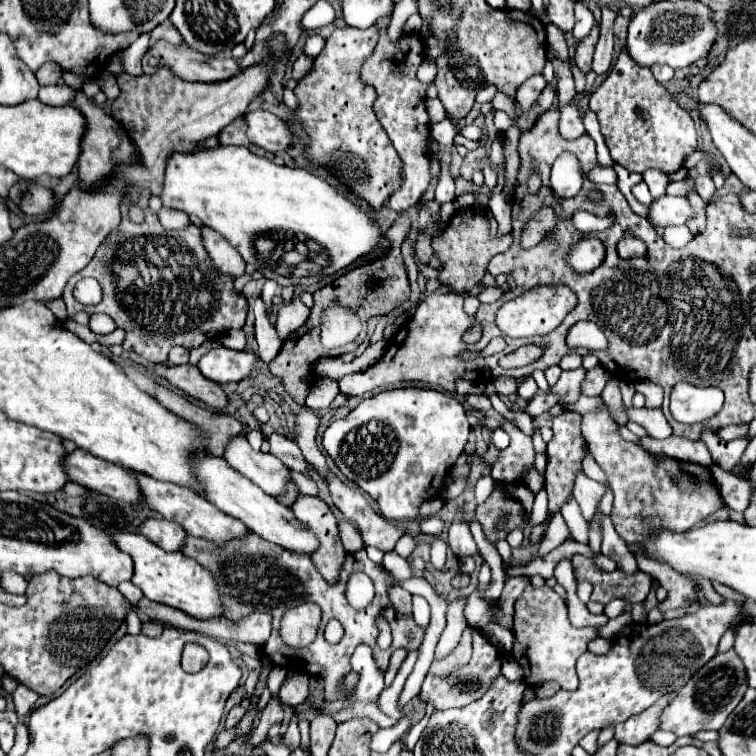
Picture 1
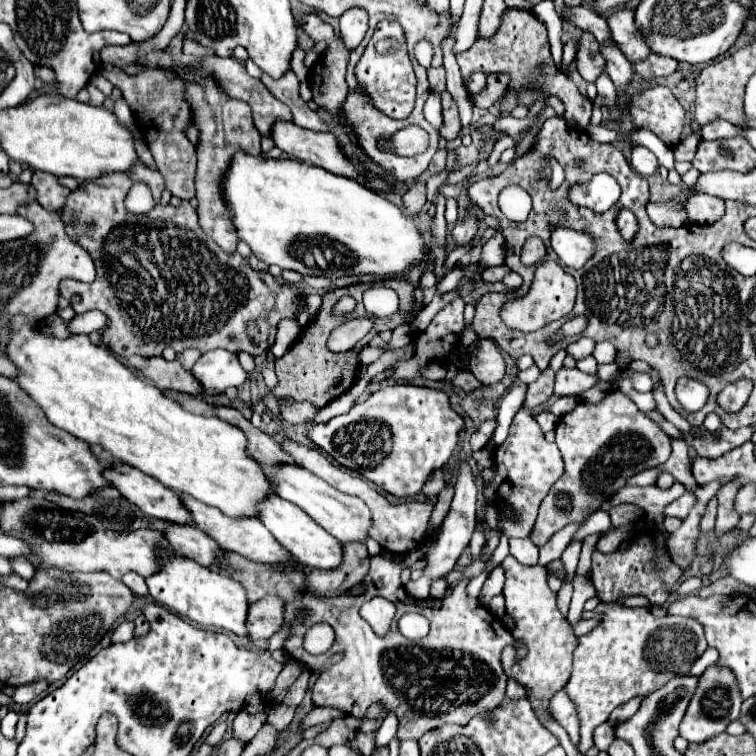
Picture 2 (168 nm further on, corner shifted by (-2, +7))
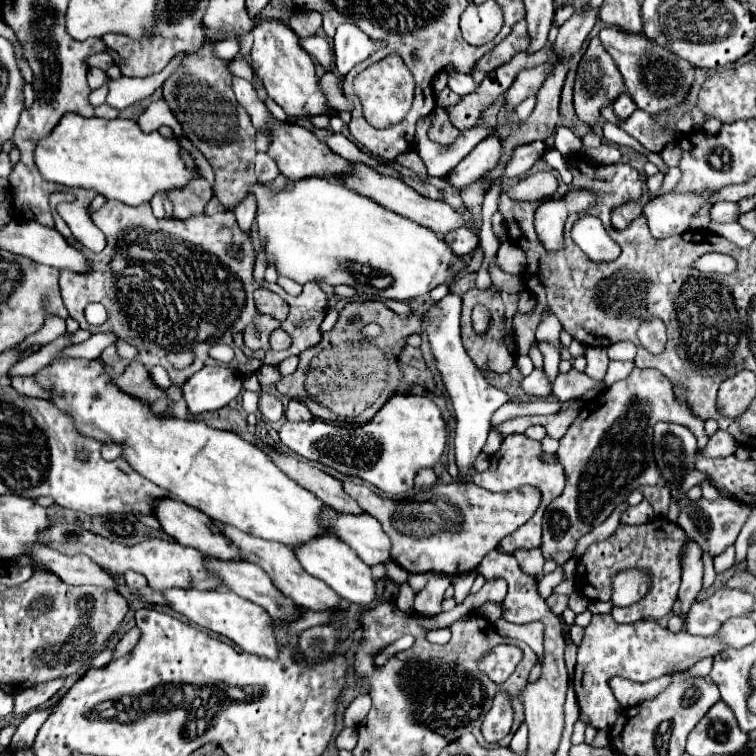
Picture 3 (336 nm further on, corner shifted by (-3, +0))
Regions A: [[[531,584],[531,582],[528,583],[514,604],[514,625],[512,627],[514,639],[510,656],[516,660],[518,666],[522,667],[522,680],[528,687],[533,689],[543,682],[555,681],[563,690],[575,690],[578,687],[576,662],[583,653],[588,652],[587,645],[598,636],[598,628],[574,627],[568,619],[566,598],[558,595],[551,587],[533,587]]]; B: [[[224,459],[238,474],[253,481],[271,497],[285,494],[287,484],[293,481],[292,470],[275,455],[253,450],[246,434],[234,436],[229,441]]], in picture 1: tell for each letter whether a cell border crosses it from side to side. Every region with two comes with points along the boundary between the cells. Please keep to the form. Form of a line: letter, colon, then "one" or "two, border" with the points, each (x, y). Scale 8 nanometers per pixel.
A: one
B: one

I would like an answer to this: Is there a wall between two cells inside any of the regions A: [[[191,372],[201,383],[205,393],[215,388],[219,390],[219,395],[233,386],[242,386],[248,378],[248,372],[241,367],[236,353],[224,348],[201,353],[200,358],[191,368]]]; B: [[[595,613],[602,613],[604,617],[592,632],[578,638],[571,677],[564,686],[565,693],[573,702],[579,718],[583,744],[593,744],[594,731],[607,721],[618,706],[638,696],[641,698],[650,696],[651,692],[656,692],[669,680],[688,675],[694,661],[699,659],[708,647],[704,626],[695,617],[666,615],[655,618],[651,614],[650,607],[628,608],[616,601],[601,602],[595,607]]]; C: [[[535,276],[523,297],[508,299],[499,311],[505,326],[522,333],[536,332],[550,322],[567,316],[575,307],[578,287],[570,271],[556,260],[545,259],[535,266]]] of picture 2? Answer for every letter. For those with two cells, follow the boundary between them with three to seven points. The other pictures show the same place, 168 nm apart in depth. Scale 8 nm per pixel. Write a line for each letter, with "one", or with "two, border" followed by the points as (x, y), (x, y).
A: one
B: one
C: one

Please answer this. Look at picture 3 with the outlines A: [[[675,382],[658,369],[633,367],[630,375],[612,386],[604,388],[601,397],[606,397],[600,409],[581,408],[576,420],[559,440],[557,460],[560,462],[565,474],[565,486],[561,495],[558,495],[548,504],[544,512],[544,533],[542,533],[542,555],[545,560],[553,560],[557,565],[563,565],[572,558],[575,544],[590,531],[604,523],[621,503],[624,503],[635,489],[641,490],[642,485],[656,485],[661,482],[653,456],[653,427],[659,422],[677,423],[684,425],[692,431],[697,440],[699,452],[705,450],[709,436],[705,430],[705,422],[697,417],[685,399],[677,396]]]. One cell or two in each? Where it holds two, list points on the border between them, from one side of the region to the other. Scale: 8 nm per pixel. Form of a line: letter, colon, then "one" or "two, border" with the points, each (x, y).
A: one

